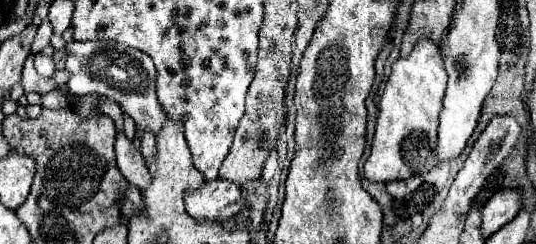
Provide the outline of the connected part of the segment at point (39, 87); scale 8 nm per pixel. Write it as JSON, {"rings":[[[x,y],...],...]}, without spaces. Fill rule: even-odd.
{"rings":[[[28,55],[26,63],[24,63],[24,71],[22,71],[22,85],[24,85],[24,93],[34,91],[34,93],[40,93],[40,95],[58,89],[58,85],[56,85],[52,79],[42,77],[42,75],[36,73],[36,69],[34,69],[34,57],[32,57],[32,55]]]}

